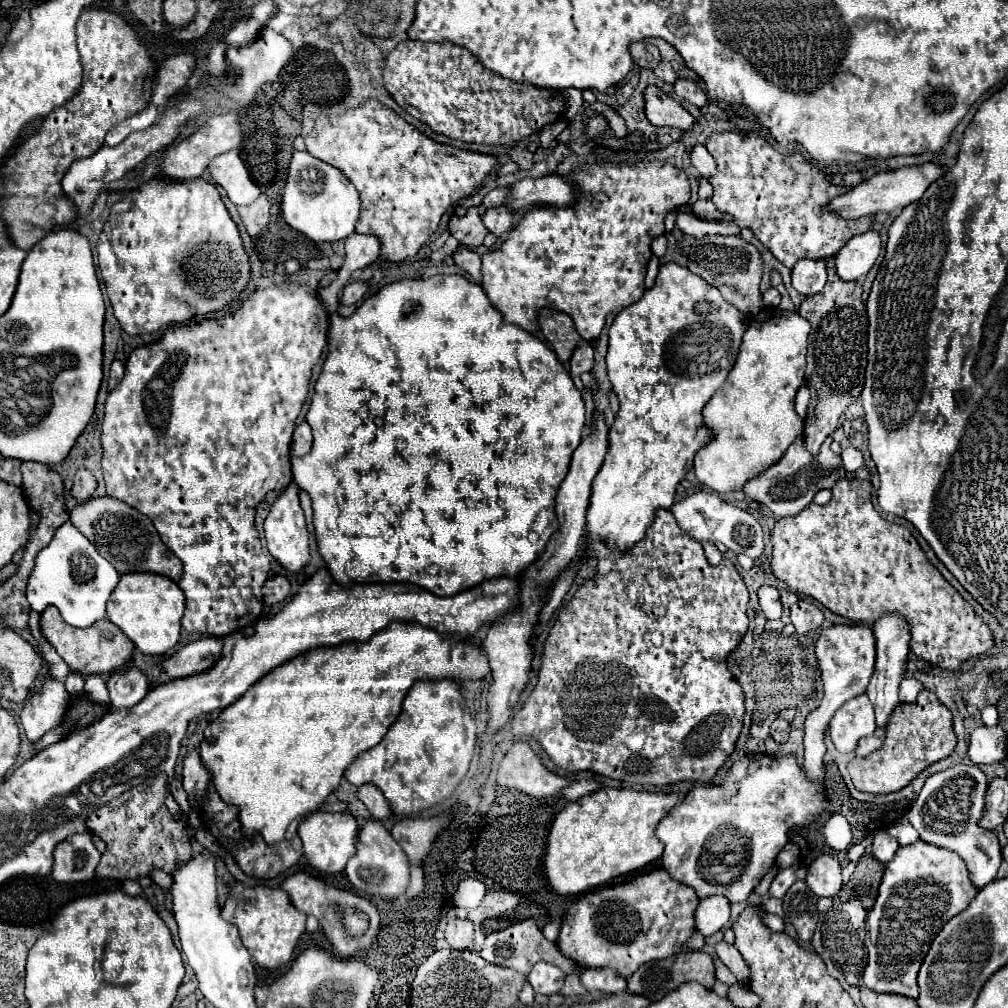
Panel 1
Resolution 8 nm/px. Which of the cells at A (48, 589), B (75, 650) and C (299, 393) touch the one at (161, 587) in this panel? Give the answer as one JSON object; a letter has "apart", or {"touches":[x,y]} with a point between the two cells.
{"A":{"touches":[110,596]},"B":{"touches":[121,631]},"C":{"touches":[185,605]}}

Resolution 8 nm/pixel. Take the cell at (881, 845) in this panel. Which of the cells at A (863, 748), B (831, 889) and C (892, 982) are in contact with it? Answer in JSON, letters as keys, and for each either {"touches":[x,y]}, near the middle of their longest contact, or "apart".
{"A":"apart","B":"apart","C":{"touches":[893,855]}}

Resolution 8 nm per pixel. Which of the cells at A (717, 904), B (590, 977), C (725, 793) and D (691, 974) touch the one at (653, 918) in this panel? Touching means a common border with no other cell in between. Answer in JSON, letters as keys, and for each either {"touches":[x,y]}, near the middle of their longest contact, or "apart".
{"A":{"touches":[694,914]},"B":{"touches":[606,967]},"C":{"touches":[684,884]},"D":{"touches":[657,959]}}

